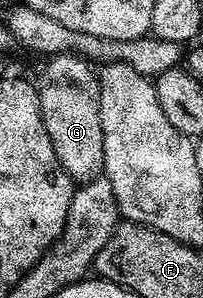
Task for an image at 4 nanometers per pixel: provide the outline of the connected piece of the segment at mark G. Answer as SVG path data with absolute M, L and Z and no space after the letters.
M53 54L44 67L44 83L39 90L41 117L52 141L58 162L71 180L93 181L104 169L104 135L100 123L99 81L91 62L78 54Z

